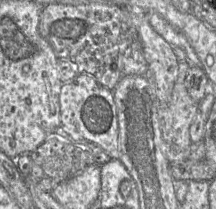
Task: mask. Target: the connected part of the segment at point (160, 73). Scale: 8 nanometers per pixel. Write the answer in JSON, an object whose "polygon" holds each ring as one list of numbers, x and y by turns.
{"polygon":[[141,18,138,34,148,63,144,76,151,101,168,103,178,76,178,60,173,46,152,28,148,18]]}

